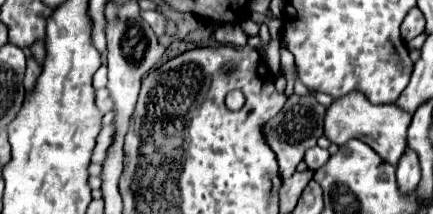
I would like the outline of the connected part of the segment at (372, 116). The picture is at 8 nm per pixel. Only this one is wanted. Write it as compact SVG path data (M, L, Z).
M352 90L344 94L342 98L336 98L328 106L326 116L324 116L324 136L334 144L344 144L350 138L358 138L366 142L376 154L380 154L380 158L384 158L388 164L396 166L396 162L400 160L406 148L406 130L410 126L410 118L412 116L408 112L400 110L394 104L376 106L368 102L364 94L360 94L358 90Z

